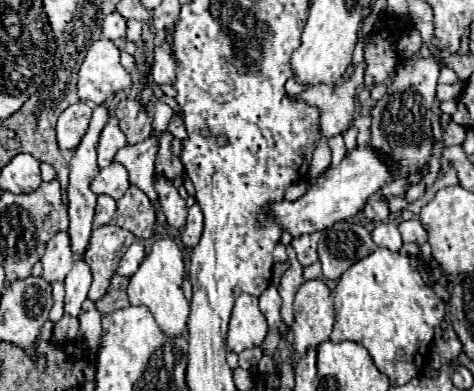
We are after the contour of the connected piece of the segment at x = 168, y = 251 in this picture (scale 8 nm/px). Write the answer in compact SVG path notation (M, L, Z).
M162 238L162 240L154 242L150 254L144 258L138 272L130 278L130 284L128 284L130 304L146 306L166 336L180 336L186 330L190 304L186 302L186 298L182 294L182 280L184 280L182 252L174 240Z

